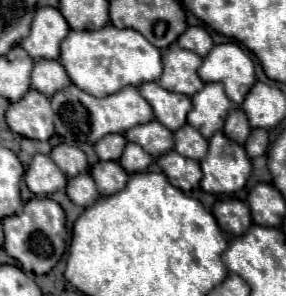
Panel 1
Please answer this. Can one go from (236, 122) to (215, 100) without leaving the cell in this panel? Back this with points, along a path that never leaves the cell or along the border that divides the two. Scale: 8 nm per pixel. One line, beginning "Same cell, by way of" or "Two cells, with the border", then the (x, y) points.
Two cells, with the border (223, 131), (227, 115), (234, 106)

